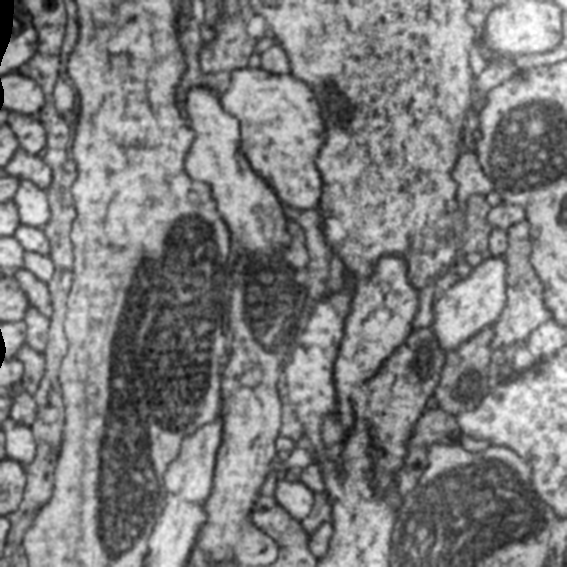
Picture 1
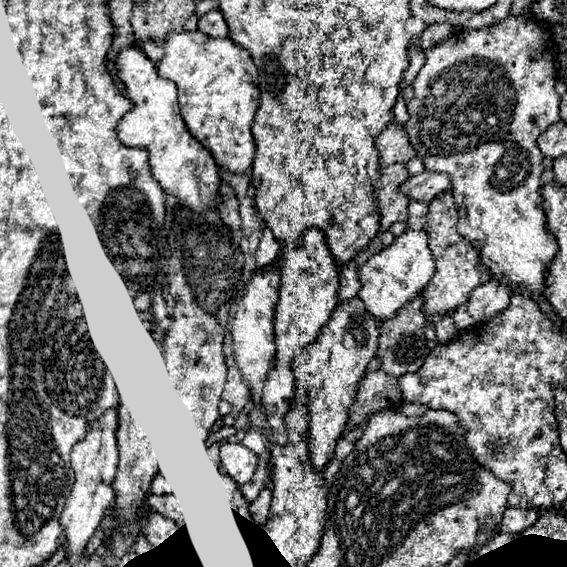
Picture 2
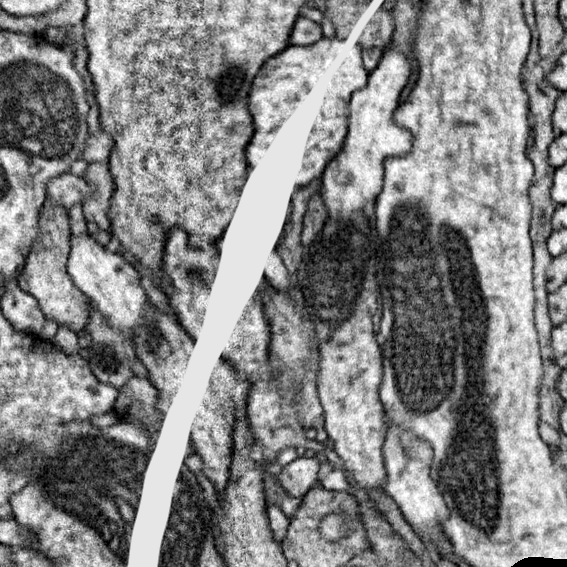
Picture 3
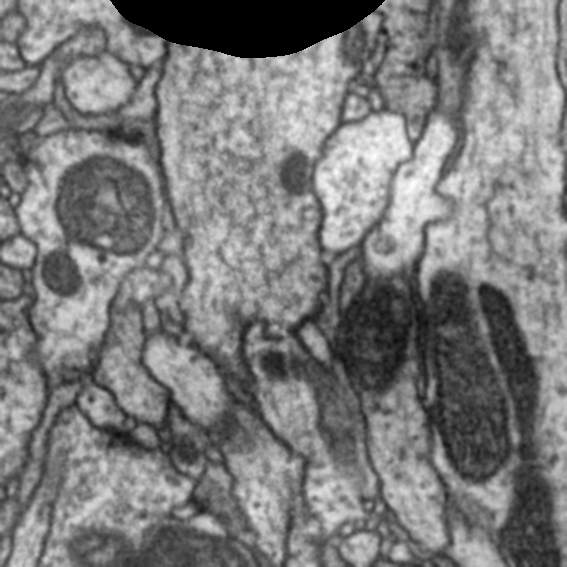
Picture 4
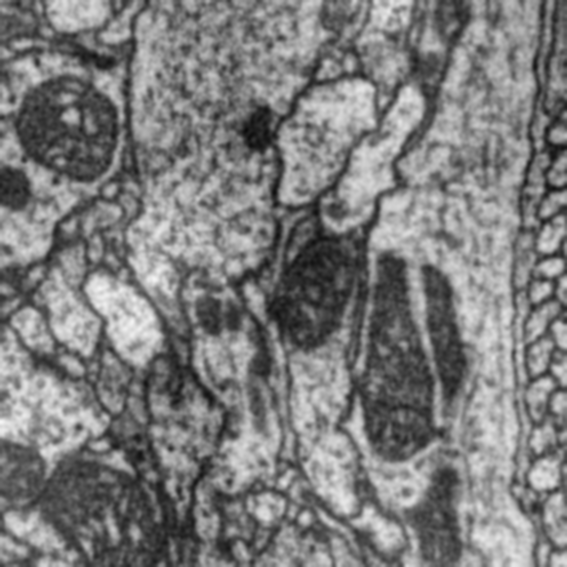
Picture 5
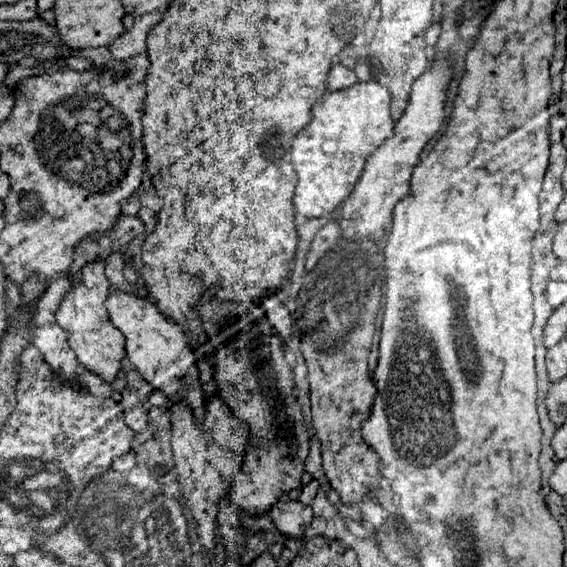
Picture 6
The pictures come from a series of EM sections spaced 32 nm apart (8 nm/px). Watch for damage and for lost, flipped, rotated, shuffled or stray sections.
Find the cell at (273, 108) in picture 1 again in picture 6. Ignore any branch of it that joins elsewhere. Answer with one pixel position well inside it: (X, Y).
(353, 123)

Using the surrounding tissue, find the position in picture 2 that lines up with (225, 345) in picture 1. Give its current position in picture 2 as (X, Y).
(166, 309)

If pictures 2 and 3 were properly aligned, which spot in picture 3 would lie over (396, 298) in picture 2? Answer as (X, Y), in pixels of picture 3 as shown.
(108, 302)

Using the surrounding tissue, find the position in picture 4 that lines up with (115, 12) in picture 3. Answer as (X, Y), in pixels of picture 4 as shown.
(185, 106)

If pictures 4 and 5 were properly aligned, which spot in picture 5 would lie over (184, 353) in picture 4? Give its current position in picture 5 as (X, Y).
(122, 286)

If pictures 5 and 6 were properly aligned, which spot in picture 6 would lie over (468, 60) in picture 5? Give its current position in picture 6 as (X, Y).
(482, 66)

